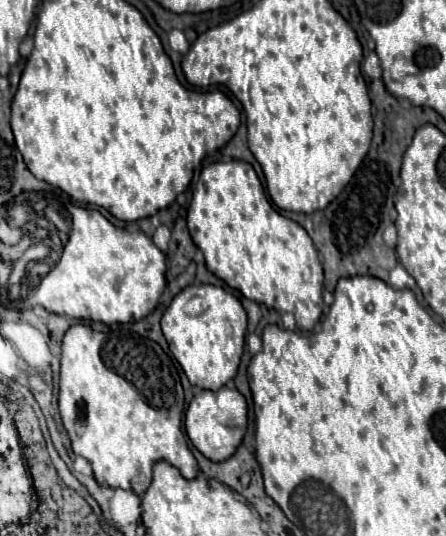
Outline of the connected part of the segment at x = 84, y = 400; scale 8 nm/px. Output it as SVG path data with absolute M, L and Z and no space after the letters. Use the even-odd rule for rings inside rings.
M83 323L71 325L67 329L61 355L59 411L63 425L71 437L73 453L85 457L93 465L97 483L143 493L151 483L151 471L157 461L173 463L185 479L197 477L199 465L187 445L187 437L181 425L185 399L177 369L177 361L173 361L157 341L139 333L139 323L117 325L115 337L111 333L111 339L109 333L95 331Z

